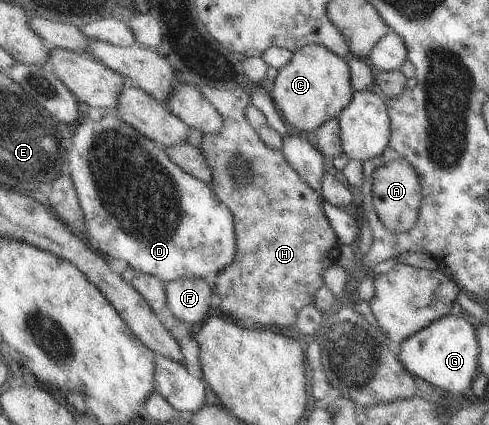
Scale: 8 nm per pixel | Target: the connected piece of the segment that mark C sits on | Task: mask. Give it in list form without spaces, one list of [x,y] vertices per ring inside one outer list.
[[[306,45],[297,50],[279,70],[273,82],[273,92],[270,92],[283,121],[312,137],[325,122],[338,118],[354,94],[347,62],[348,58],[341,59],[322,45]]]

